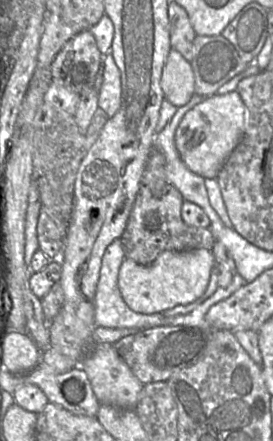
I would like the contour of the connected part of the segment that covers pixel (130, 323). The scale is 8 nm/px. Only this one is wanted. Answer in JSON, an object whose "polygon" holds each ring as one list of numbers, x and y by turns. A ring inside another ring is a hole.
{"polygon":[[114,239,106,248,102,262,98,284,96,287,95,299,94,299,94,321,96,327,107,328,129,328,145,330,158,326,187,326,198,327,202,330,218,330,210,328,209,324,205,320,207,311,216,303,228,298,236,290,246,284,246,281,237,273,233,273,231,283,226,287,218,287,216,291,206,299,201,305,199,305,193,311,184,314,176,315,172,317,165,317,162,313,142,314,131,310,123,300,119,287,118,287,118,274,122,262,125,260,125,254,121,239]]}

